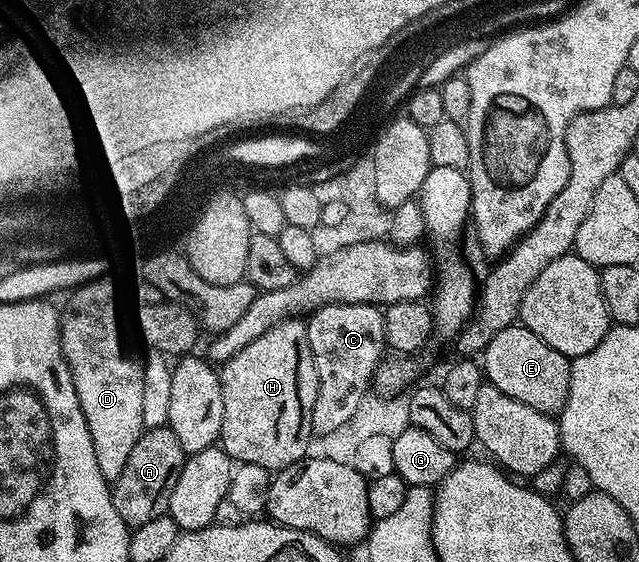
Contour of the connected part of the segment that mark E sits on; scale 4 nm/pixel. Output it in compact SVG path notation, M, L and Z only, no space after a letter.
M516 323L505 327L505 331L497 331L481 354L481 364L486 380L505 391L505 395L542 413L563 412L569 395L571 361L561 351L553 351L549 343L537 339L524 325Z

